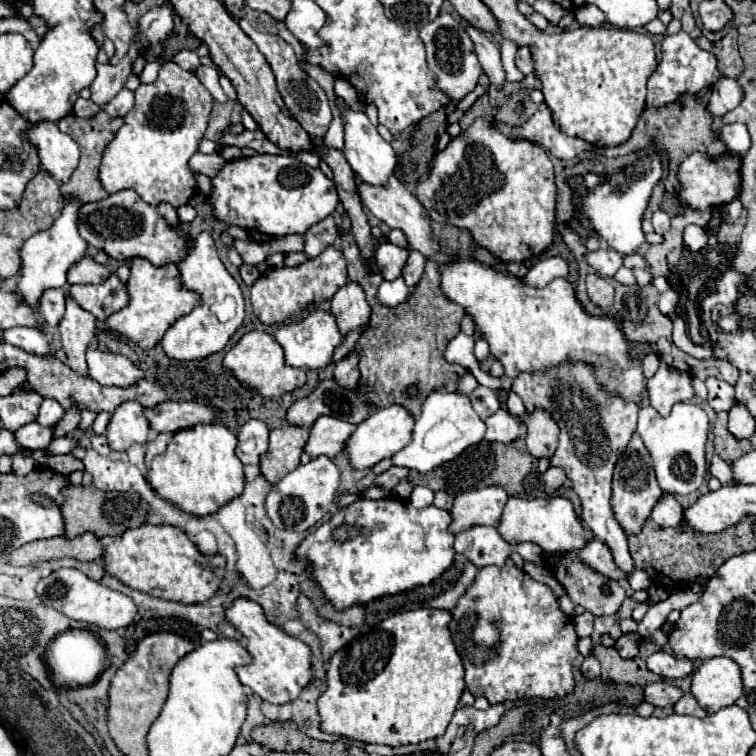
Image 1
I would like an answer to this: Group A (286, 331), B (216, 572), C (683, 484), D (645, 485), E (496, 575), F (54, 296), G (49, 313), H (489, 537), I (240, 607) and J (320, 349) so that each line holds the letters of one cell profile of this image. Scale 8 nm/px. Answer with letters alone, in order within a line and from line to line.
A J
B
C
D
E
F G
H
I

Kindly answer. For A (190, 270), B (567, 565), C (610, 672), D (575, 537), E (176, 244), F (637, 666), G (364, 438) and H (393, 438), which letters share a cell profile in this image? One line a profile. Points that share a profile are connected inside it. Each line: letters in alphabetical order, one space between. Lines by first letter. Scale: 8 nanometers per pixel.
A
B
C F
D
E
G H

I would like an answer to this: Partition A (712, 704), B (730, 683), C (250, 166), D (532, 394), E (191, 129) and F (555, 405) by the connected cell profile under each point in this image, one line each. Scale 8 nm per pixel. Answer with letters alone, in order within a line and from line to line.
A B
C
D F
E

